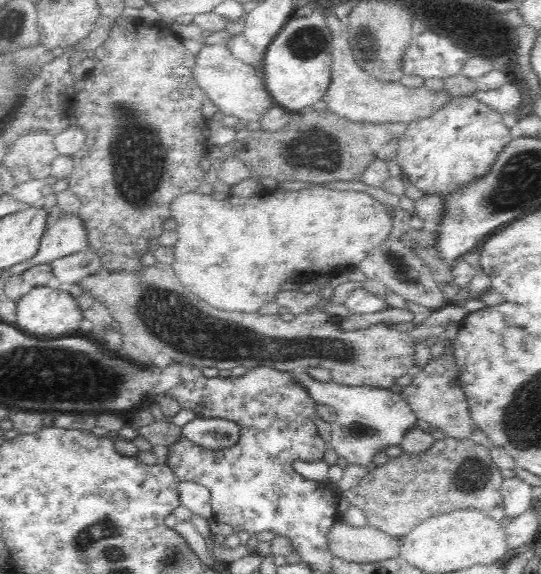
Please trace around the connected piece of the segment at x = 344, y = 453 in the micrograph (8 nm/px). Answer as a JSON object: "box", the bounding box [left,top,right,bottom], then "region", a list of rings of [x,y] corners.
{"box":[291,371,417,466],"region":[[[306,371],[292,372],[291,379],[308,393],[308,396],[315,404],[325,404],[334,409],[336,413],[336,421],[330,423],[331,426],[331,441],[328,446],[334,448],[338,457],[346,458],[349,463],[366,466],[372,461],[373,456],[382,450],[385,450],[390,444],[399,444],[402,438],[402,433],[410,430],[414,426],[417,416],[412,410],[408,401],[399,394],[398,389],[385,389],[362,386],[346,386],[335,383],[334,381],[322,382],[314,379]]]}

